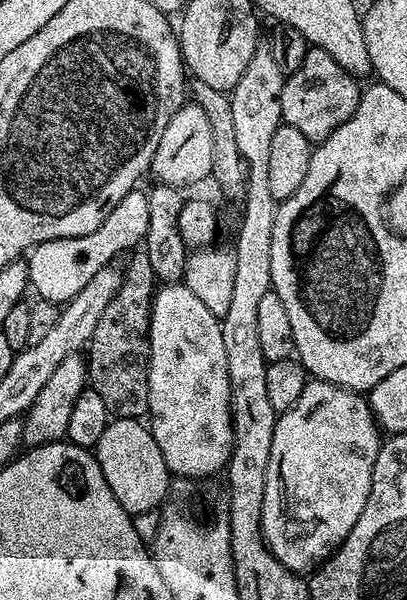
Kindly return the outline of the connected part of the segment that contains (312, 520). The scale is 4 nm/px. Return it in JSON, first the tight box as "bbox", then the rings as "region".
{"bbox":[262,379,383,574],"region":[[[307,379],[303,393],[300,394],[296,406],[292,410],[281,413],[276,422],[276,430],[272,434],[272,454],[268,454],[268,482],[264,486],[264,510],[262,511],[262,537],[266,545],[272,550],[272,554],[285,568],[299,574],[313,573],[326,559],[338,549],[348,538],[348,530],[356,526],[356,518],[360,518],[364,510],[364,502],[368,502],[368,490],[372,486],[372,470],[376,466],[376,454],[382,448],[383,437],[375,421],[374,412],[370,409],[370,401],[361,392],[353,392],[347,388],[341,388],[335,384],[329,384],[323,380]]]}

